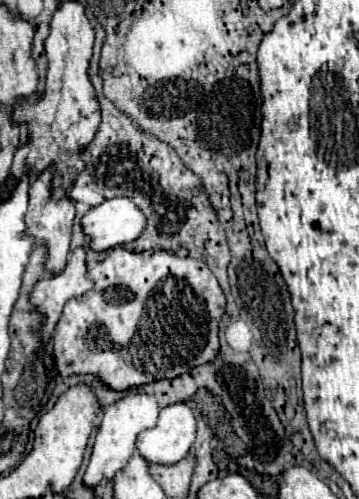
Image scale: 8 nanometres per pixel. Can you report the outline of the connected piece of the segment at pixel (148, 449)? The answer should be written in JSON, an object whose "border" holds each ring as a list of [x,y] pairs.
{"border":[[[178,402],[160,410],[158,424],[136,438],[136,448],[148,464],[176,464],[192,448],[196,438],[196,418],[188,402]]]}

